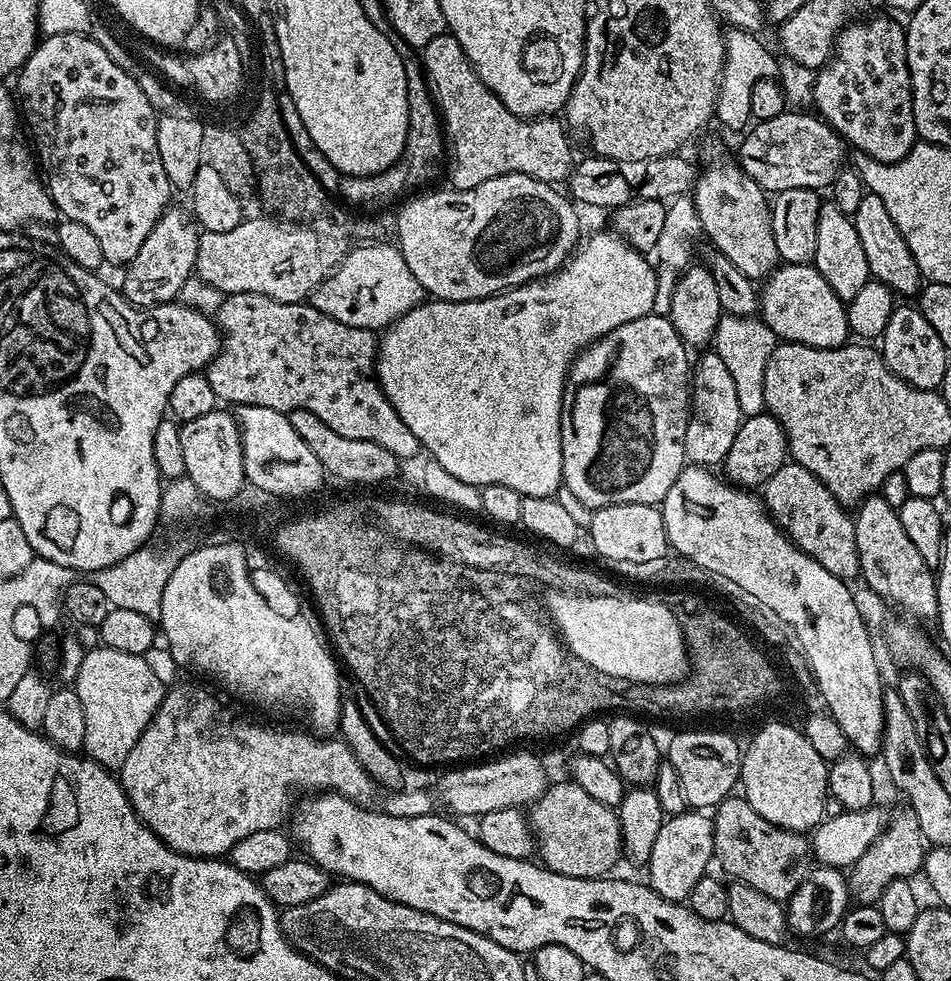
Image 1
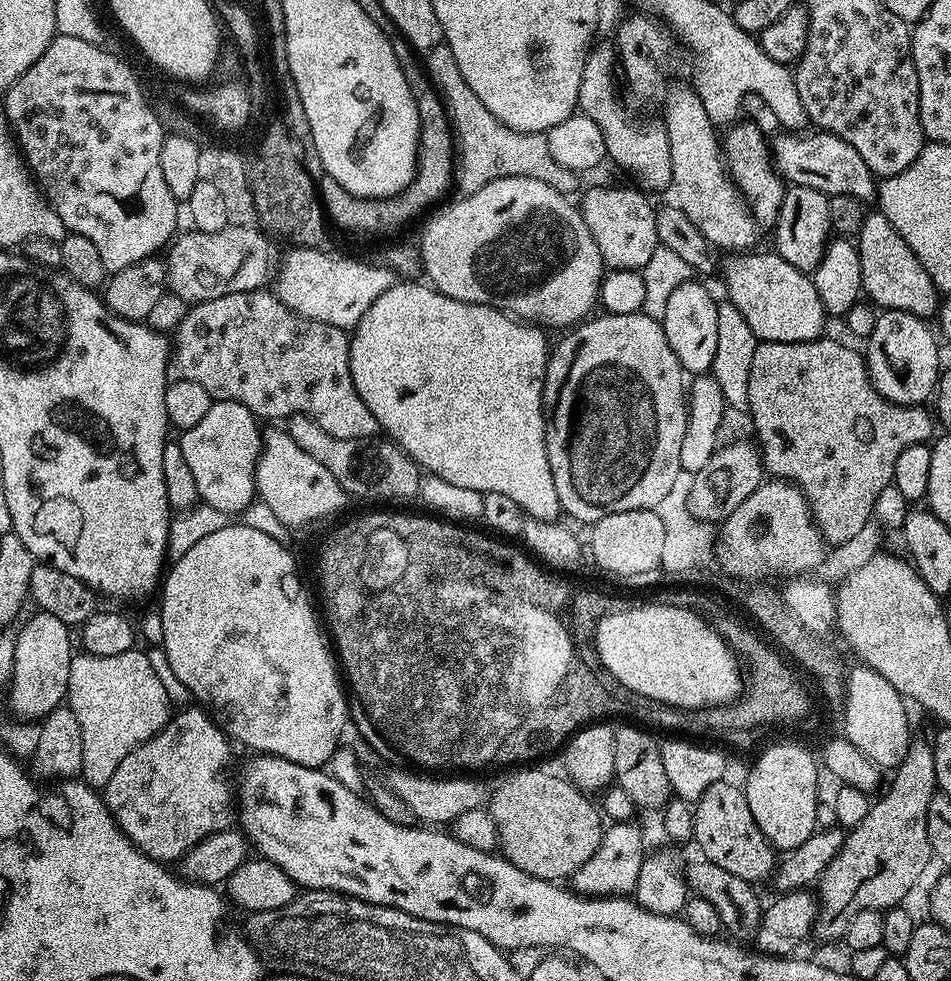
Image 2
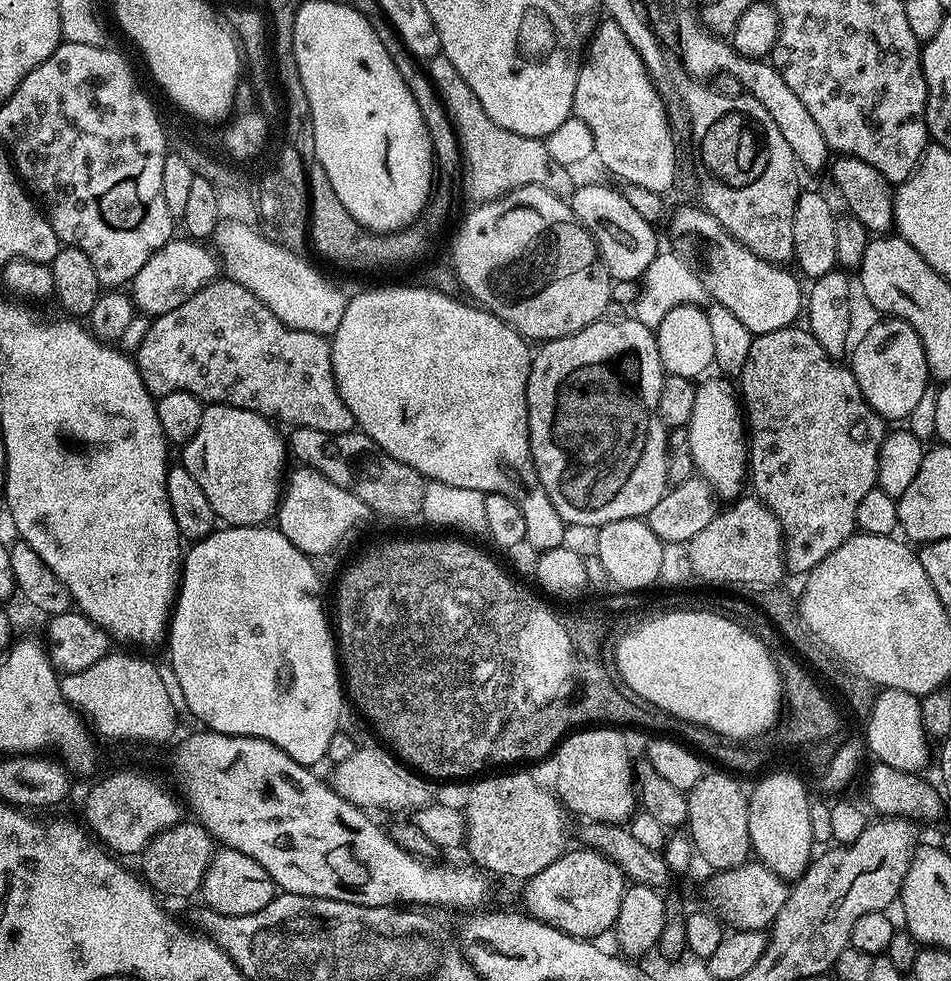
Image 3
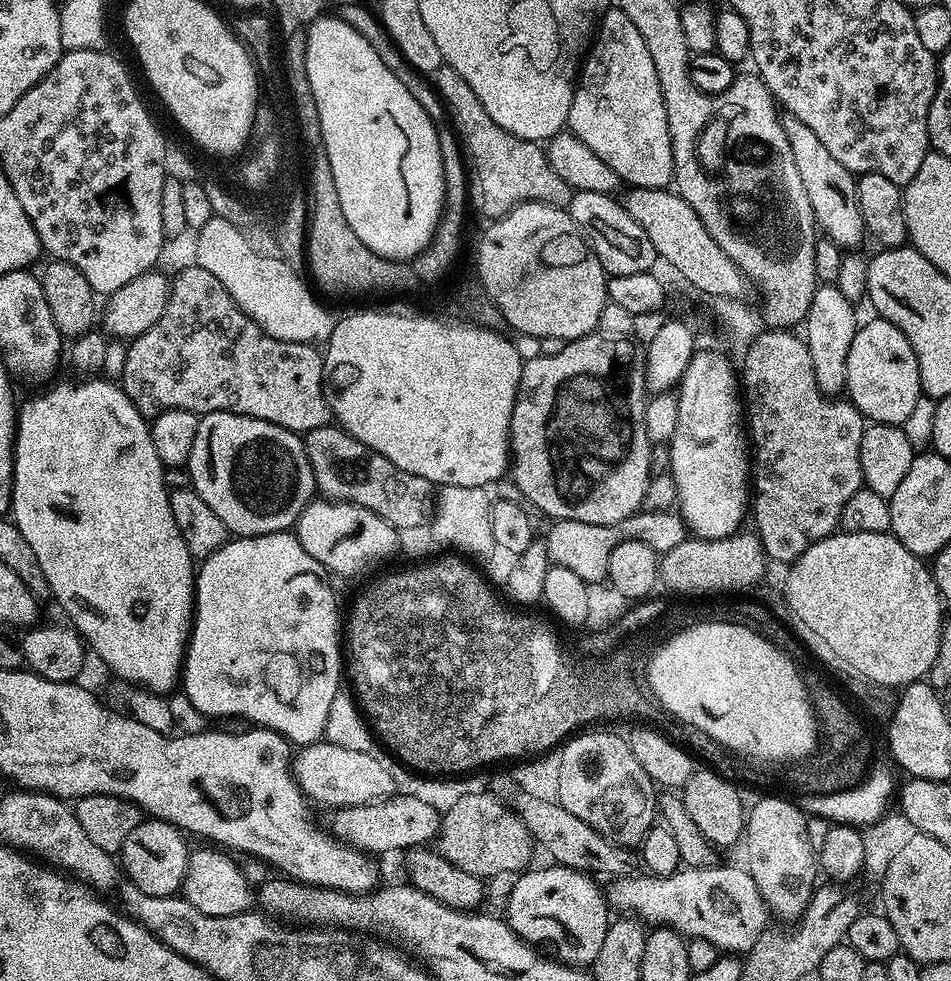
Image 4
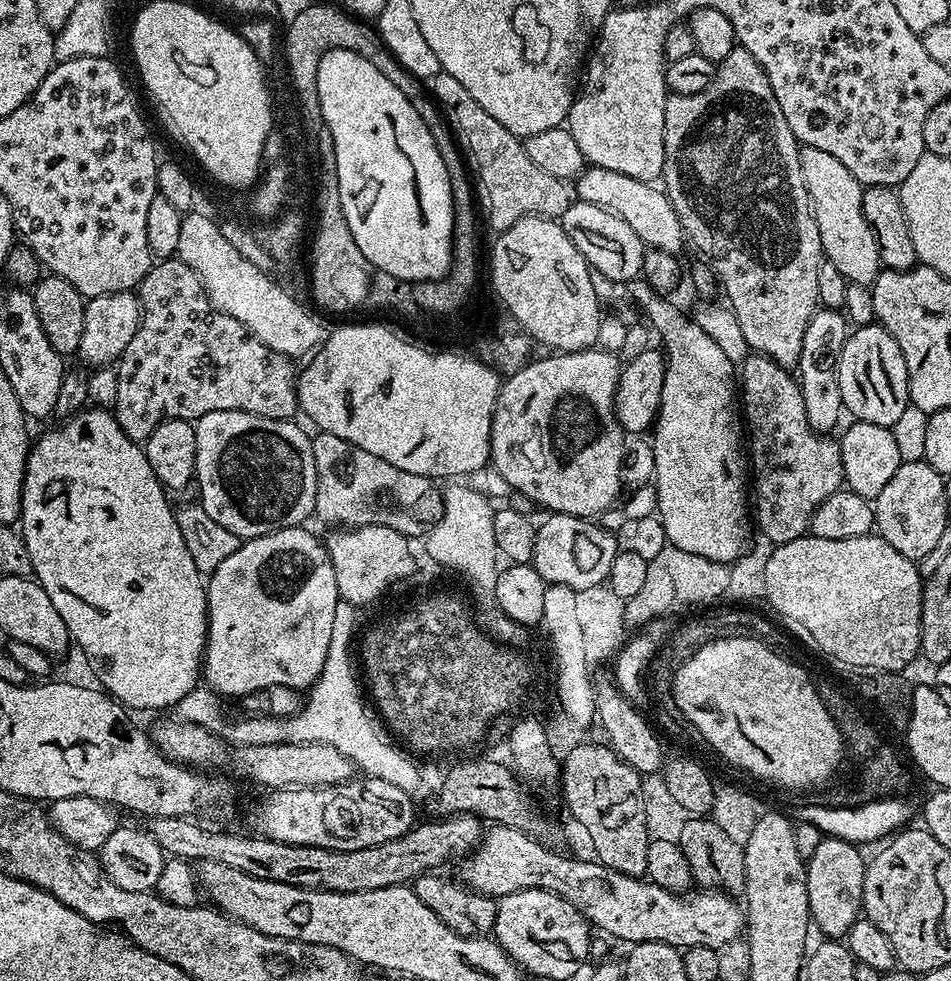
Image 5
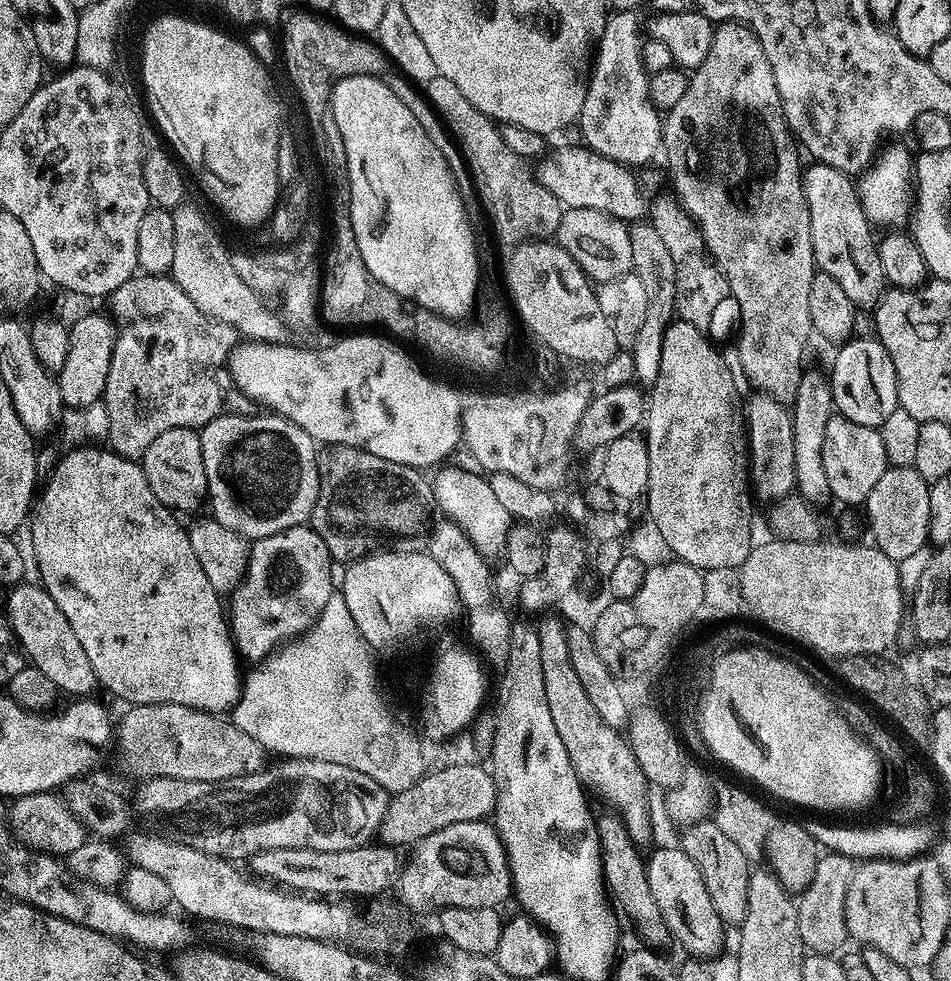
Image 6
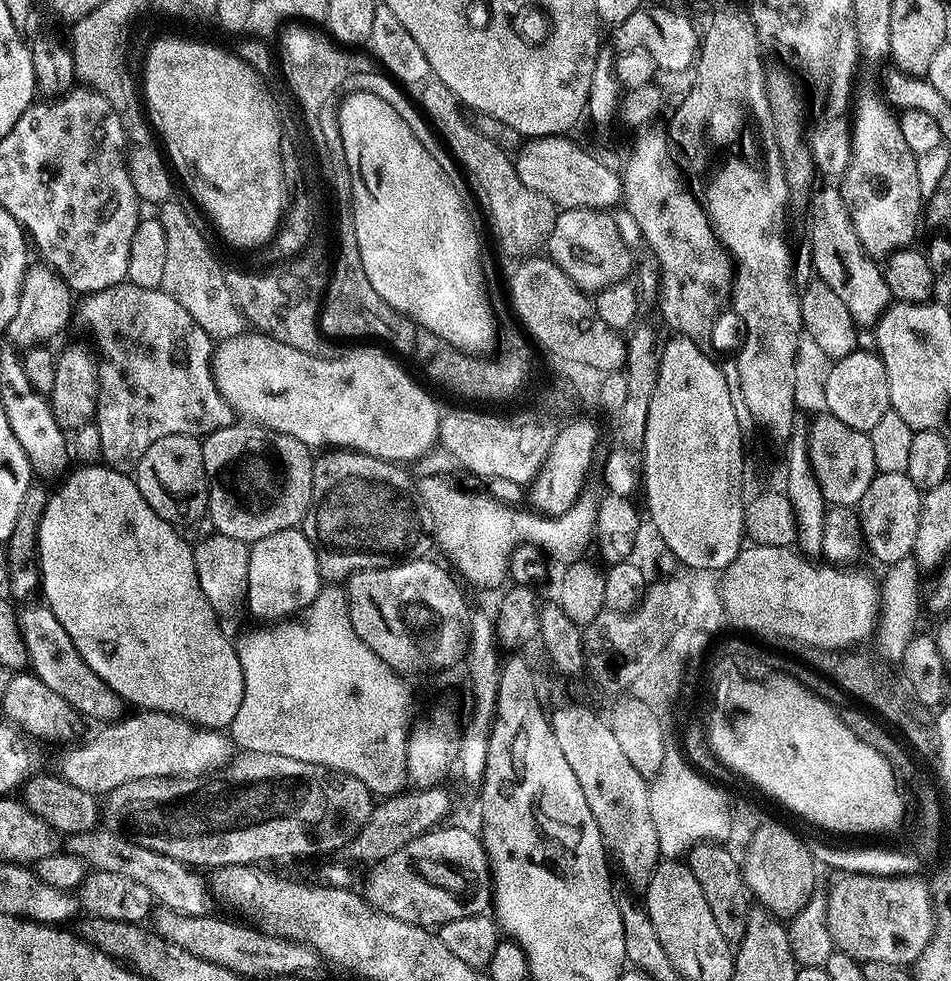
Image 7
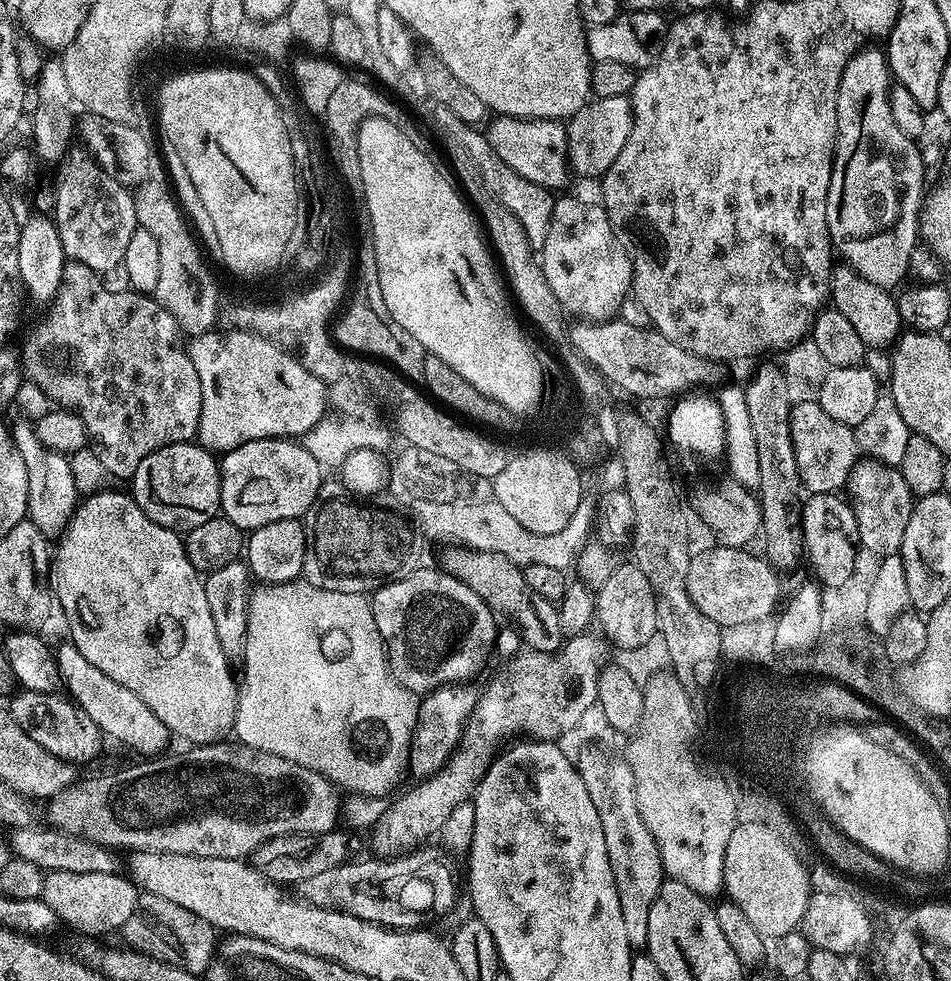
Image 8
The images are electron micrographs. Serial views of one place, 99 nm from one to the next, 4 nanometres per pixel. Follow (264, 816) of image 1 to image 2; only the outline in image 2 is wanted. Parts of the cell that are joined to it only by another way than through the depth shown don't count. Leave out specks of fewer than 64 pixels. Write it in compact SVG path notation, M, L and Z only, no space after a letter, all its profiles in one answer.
M192 707L196 708L184 708L180 713L177 711L160 733L154 734L145 744L138 746L130 754L126 754L126 758L119 762L117 770L114 771L108 784L102 789L104 805L110 810L110 814L115 818L118 827L126 834L126 838L130 838L130 842L134 842L134 846L138 850L142 850L152 860L161 862L179 861L198 842L202 842L207 836L215 832L229 831L234 824L234 784L233 781L232 784L228 781L228 767L232 764L232 748L234 749L233 741L203 707Z

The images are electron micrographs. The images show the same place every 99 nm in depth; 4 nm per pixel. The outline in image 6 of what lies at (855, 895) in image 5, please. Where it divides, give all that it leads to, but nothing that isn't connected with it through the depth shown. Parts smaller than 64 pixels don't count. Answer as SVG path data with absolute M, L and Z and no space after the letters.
M828 852L821 855L814 870L814 878L810 878L810 886L799 893L798 930L809 953L836 954L845 947L844 943L849 943L846 920L847 888L857 867L855 859L844 857L840 853Z

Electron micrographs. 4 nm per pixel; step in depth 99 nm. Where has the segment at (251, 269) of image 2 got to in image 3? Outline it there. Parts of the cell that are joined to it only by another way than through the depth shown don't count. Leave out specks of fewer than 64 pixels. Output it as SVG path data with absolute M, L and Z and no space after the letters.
M173 238L164 243L130 281L130 297L137 313L149 318L166 314L174 310L174 306L182 306L186 298L198 294L198 290L221 275L222 265L207 243L191 238L183 239Z

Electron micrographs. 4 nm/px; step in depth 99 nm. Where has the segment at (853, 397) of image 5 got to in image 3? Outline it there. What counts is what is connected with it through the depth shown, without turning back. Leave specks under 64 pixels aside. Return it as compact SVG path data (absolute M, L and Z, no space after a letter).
M895 318L880 321L851 349L850 367L866 402L885 421L903 421L930 386L925 348L910 322Z

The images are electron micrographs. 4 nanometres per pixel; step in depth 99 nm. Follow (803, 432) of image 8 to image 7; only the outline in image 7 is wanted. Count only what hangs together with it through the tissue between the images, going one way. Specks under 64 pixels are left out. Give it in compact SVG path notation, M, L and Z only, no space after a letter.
M827 414L817 415L813 420L816 421L812 429L806 432L808 456L825 501L829 505L859 505L870 482L878 475L869 433L854 430Z

